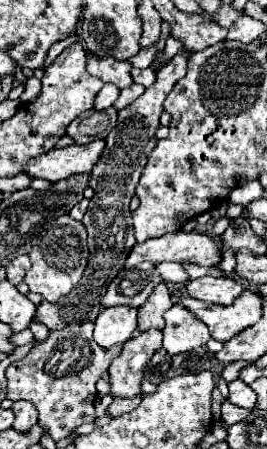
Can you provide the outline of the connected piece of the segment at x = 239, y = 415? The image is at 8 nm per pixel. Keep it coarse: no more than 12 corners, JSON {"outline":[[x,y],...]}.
{"outline":[[223,402],[223,420],[227,426],[247,420],[251,410]]}

